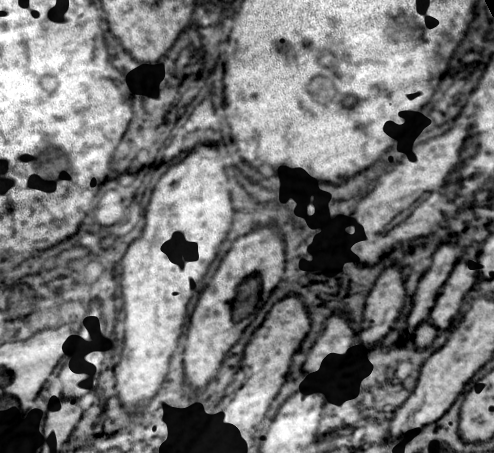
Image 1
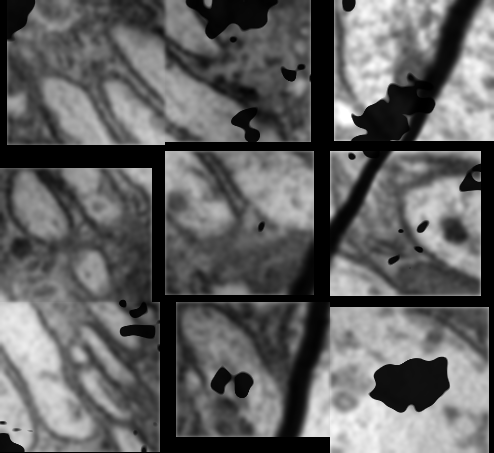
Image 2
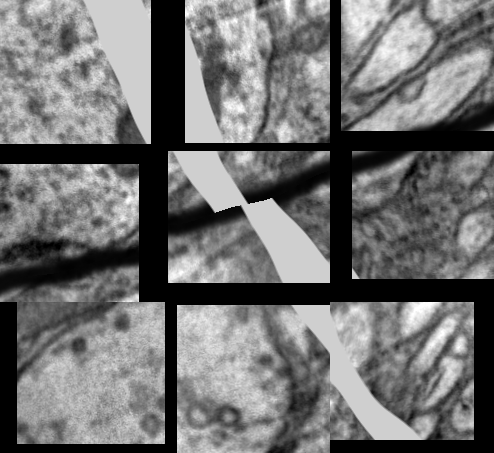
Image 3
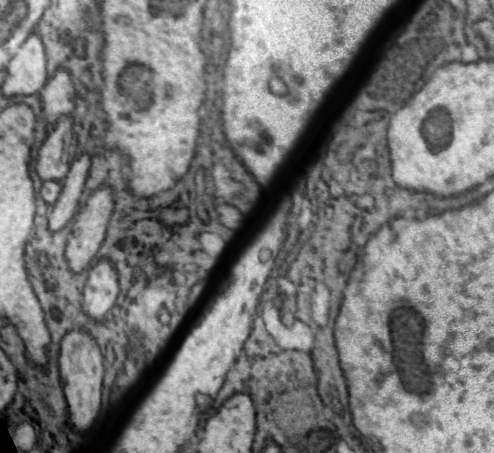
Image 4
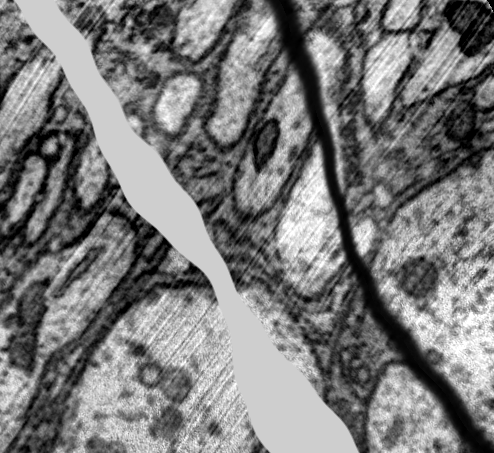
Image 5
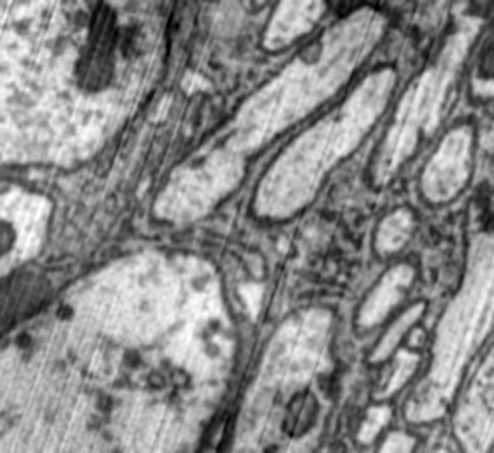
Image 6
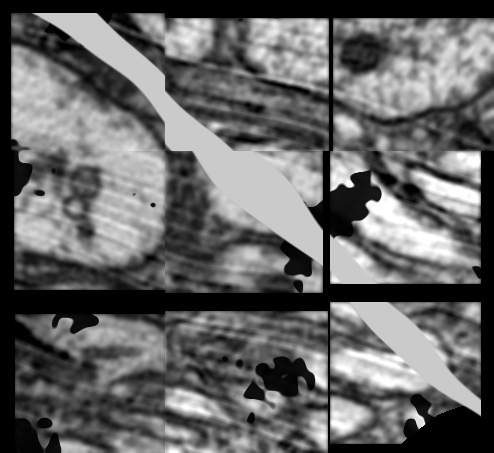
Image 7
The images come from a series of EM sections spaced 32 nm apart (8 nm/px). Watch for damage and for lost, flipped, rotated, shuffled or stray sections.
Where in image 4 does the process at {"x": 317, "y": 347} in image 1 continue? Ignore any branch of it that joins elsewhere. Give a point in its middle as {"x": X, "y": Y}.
{"x": 98, "y": 294}

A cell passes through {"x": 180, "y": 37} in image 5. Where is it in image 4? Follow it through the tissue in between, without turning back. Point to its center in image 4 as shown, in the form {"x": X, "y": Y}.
{"x": 80, "y": 371}

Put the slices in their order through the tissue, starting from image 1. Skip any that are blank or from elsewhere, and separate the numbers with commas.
1, 5, 7, 2, 3, 6, 4

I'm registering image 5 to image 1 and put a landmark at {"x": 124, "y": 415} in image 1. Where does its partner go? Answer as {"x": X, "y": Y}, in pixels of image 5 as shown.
{"x": 328, "y": 32}

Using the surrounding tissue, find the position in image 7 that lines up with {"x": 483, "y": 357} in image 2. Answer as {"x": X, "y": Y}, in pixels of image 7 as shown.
{"x": 39, "y": 54}

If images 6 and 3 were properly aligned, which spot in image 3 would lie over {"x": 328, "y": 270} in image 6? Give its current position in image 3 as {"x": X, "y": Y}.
{"x": 414, "y": 257}

